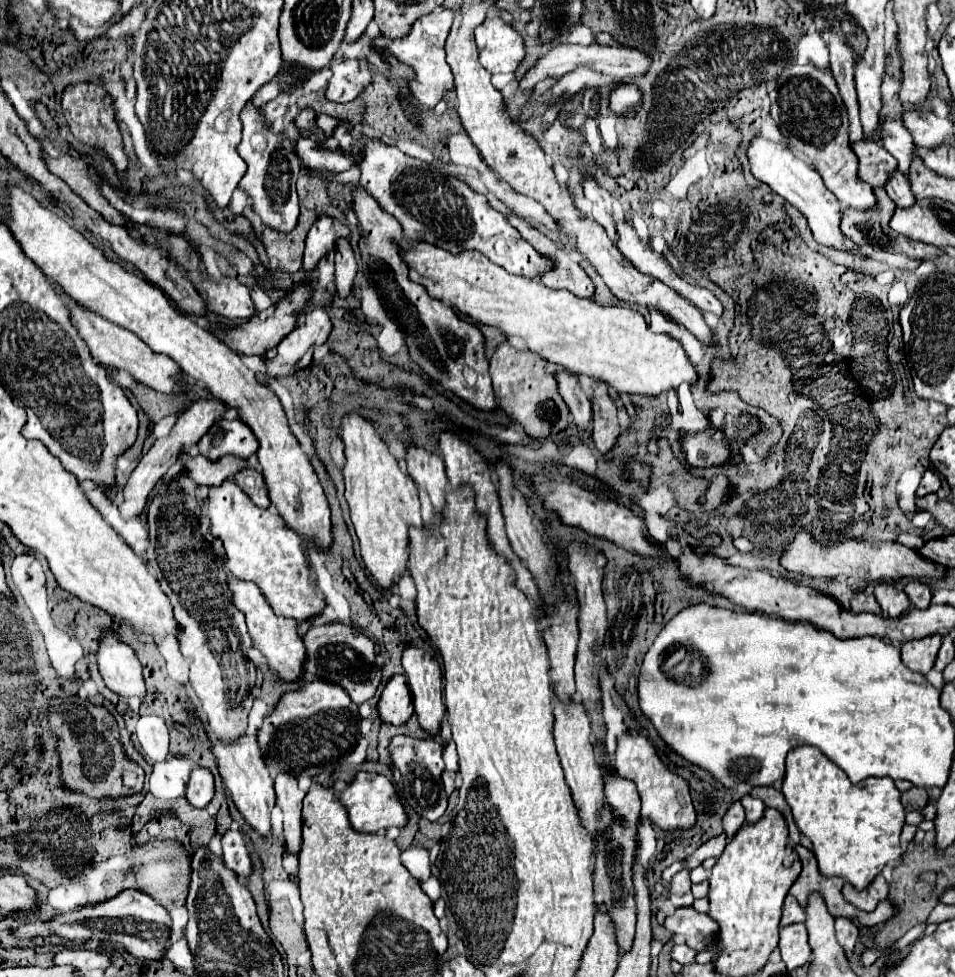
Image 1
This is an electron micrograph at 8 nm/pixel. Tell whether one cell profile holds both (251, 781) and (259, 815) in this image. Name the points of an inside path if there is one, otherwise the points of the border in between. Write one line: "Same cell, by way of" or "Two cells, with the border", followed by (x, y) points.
Same cell, by way of (263, 813)

